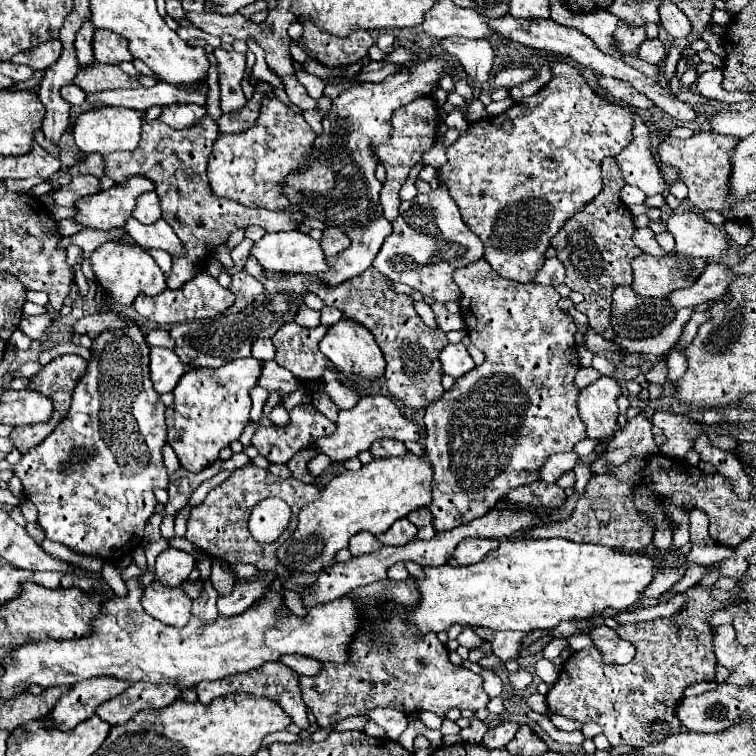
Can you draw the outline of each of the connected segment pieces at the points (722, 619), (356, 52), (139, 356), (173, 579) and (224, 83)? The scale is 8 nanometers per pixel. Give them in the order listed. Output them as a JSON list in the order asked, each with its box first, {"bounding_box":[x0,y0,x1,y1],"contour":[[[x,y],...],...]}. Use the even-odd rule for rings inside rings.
[{"bounding_box":[708,611,734,627],"contour":[[[716,611],[716,613],[708,619],[708,623],[710,623],[712,627],[718,627],[718,625],[732,625],[732,623],[734,623],[734,615],[728,613],[728,611]]]},{"bounding_box":[300,17,374,67],"contour":[[[310,17],[300,19],[304,33],[300,43],[326,67],[352,65],[362,61],[368,55],[368,49],[374,45],[374,39],[366,29],[356,29],[348,37],[334,37],[320,31]]]},{"bounding_box":[14,317,168,559],"contour":[[[124,317],[124,321],[128,323],[124,329],[104,331],[94,337],[86,375],[72,393],[72,405],[66,419],[62,419],[52,435],[23,455],[14,467],[14,475],[20,477],[26,497],[38,509],[38,525],[44,529],[46,537],[64,543],[78,553],[100,559],[118,559],[140,545],[146,521],[158,503],[154,489],[168,489],[168,473],[160,451],[166,441],[166,405],[160,401],[160,395],[154,391],[148,375],[148,343],[140,325],[128,317]],[[74,447],[88,447],[94,455],[64,471],[62,461],[68,461]]]},{"bounding_box":[156,547,196,587],"contour":[[[168,547],[156,559],[156,579],[162,585],[178,587],[182,581],[188,579],[194,563],[196,563],[196,559],[190,553]]]},{"bounding_box":[214,51,246,113],"contour":[[[214,51],[218,61],[218,79],[220,79],[220,107],[224,113],[236,111],[246,105],[242,91],[242,79],[246,73],[246,57],[236,51]]]}]

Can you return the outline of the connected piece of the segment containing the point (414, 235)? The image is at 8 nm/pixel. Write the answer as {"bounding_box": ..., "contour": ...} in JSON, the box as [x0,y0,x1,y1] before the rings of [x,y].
{"bounding_box":[372,187,482,301],"contour":[[[436,187],[426,195],[418,193],[412,201],[402,201],[400,215],[392,227],[392,235],[386,237],[372,265],[386,277],[392,277],[392,281],[406,283],[434,301],[460,301],[462,291],[452,275],[456,269],[478,261],[482,249],[478,235],[464,225],[458,205],[448,191],[444,187]]]}

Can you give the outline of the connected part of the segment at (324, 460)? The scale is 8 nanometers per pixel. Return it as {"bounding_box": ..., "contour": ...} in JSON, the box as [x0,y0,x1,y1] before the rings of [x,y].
{"bounding_box":[308,453,332,477],"contour":[[[318,453],[318,455],[308,463],[308,469],[310,469],[312,475],[318,477],[318,475],[320,475],[322,471],[326,471],[330,465],[332,465],[332,459],[330,459],[328,455],[324,455],[324,453]]]}

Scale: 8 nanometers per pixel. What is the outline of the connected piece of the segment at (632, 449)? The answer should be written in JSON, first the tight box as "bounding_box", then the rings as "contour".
{"bounding_box":[606,413,656,465],"contour":[[[644,413],[632,417],[628,425],[616,431],[614,439],[608,443],[606,461],[612,465],[620,465],[630,457],[644,457],[648,451],[656,451],[652,423],[644,417]]]}

